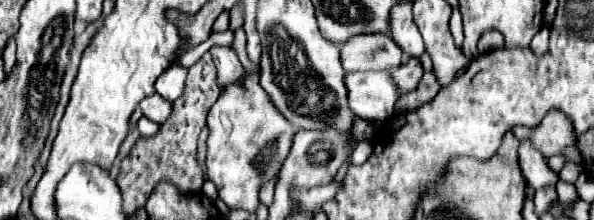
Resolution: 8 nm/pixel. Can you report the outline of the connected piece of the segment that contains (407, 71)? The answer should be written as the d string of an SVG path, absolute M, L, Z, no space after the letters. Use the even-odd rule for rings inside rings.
M410 58L406 64L398 66L398 70L392 70L392 78L394 84L398 86L398 90L402 90L402 94L414 90L422 78L422 66L416 58Z

